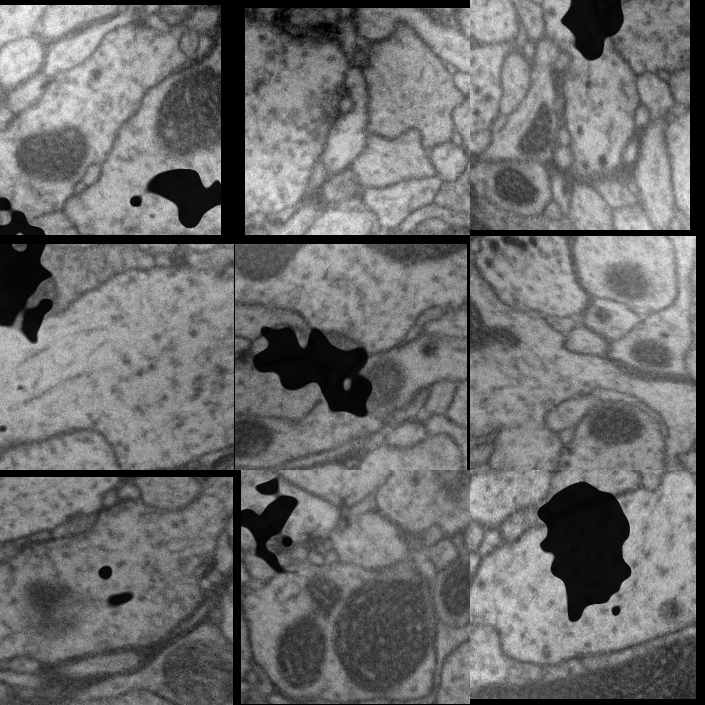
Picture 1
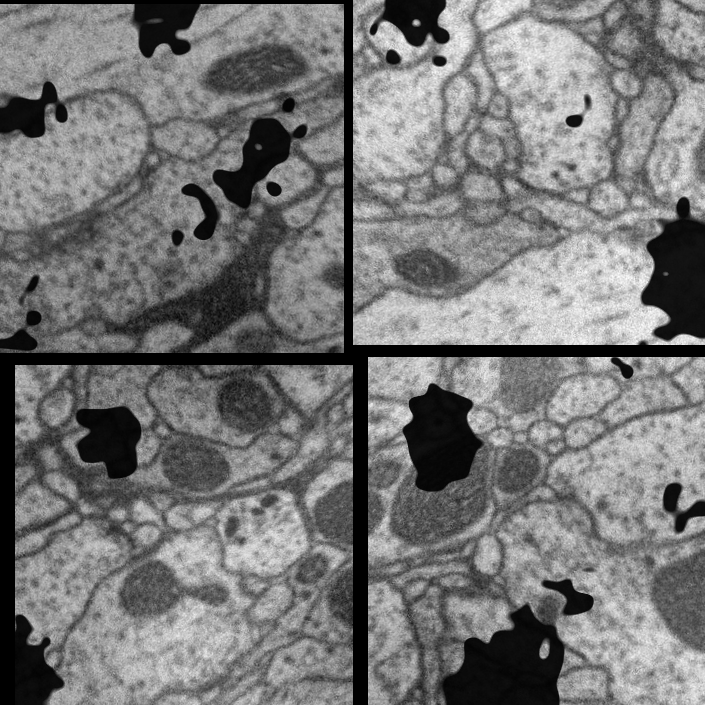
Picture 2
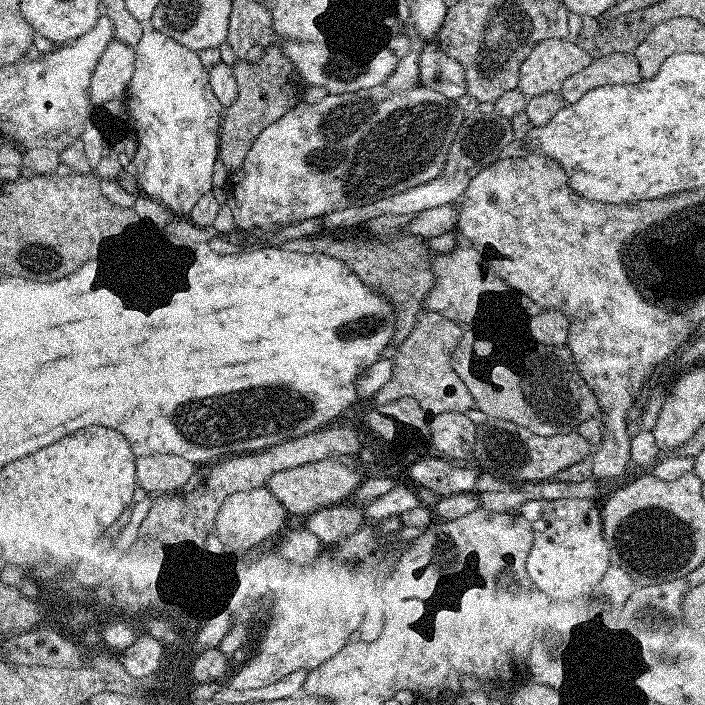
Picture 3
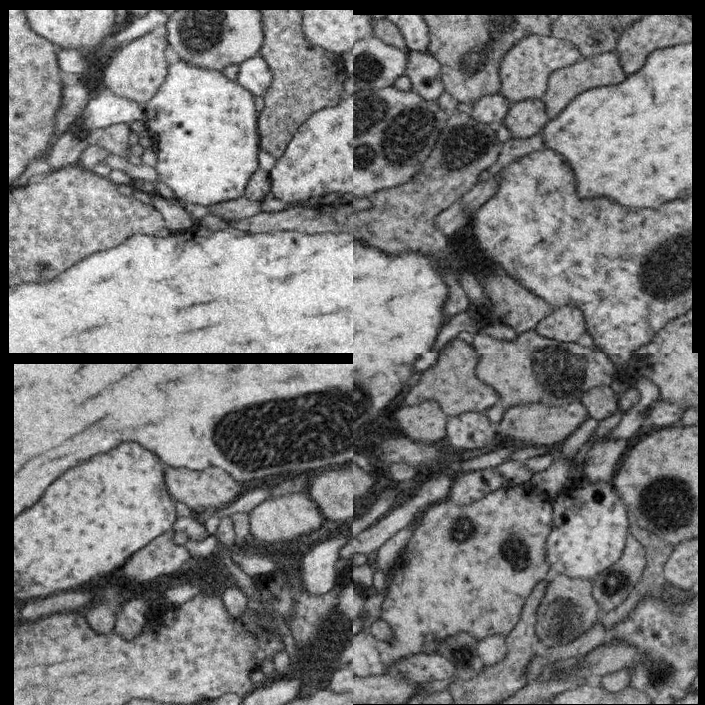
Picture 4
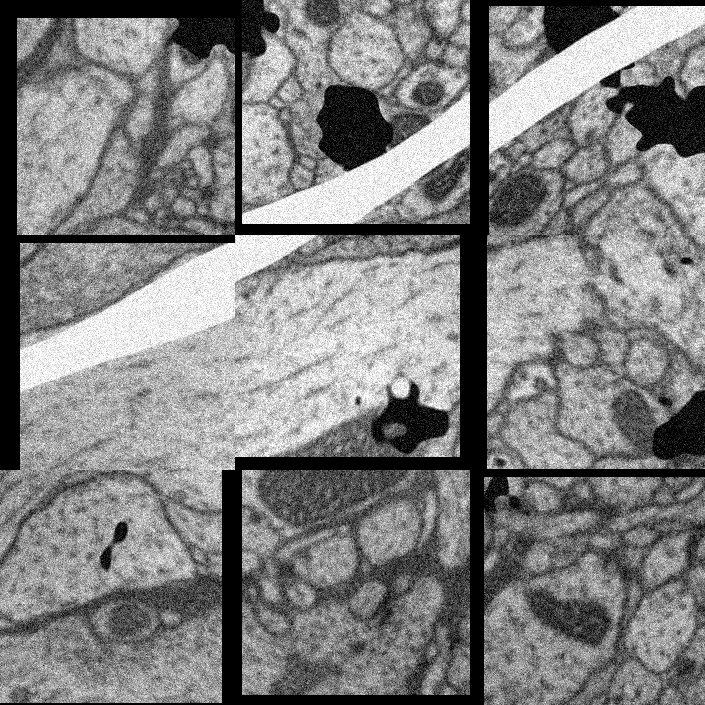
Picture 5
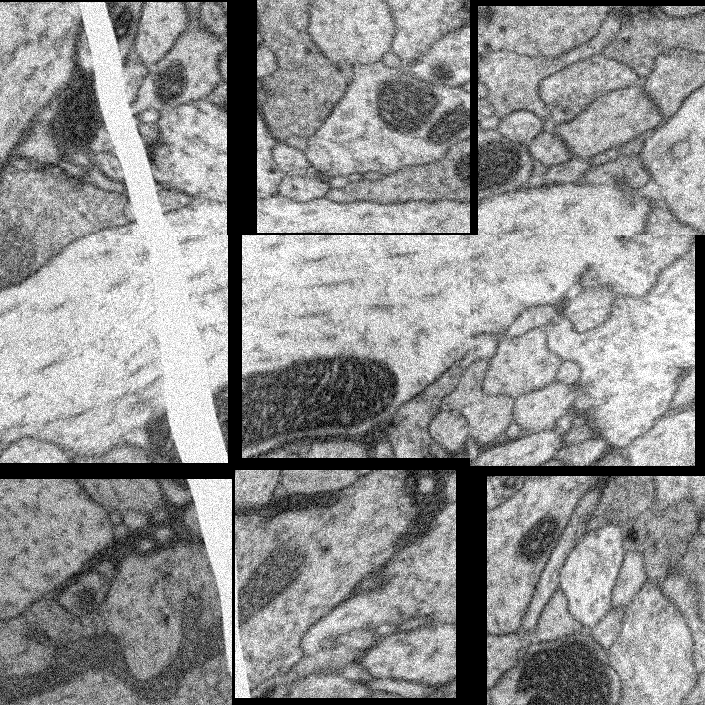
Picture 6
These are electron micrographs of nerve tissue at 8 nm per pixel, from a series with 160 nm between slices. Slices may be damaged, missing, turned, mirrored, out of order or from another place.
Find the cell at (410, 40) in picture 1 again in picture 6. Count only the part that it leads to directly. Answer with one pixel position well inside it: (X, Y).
(484, 418)

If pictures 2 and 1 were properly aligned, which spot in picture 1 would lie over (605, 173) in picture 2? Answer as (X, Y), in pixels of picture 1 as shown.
(630, 179)

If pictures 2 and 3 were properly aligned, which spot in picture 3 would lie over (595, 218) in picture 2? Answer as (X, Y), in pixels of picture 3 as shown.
(193, 238)

